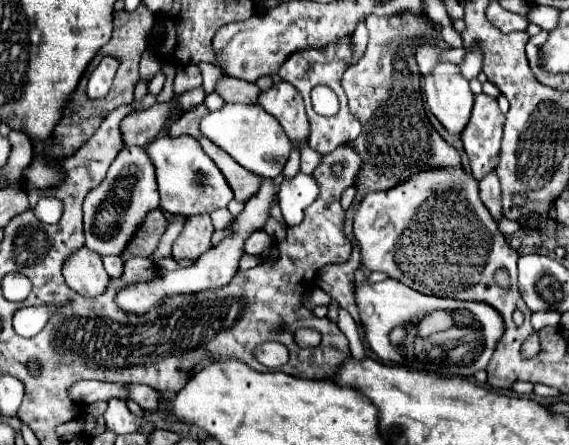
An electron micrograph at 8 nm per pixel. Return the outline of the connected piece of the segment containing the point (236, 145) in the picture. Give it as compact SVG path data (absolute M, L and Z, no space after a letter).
M225 103L221 109L205 115L199 129L203 137L229 153L239 165L261 177L277 177L291 151L291 143L287 135L283 135L283 127L279 127L279 121L273 119L271 113L263 111L261 105Z

